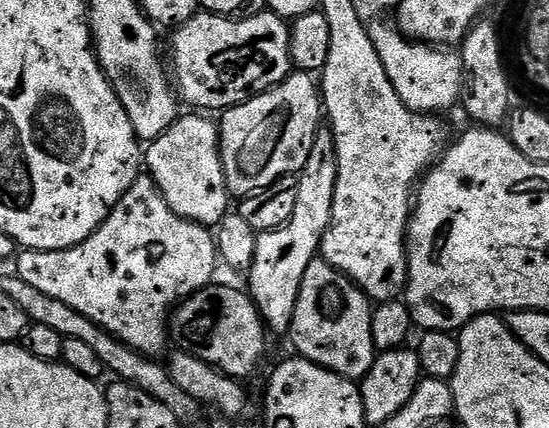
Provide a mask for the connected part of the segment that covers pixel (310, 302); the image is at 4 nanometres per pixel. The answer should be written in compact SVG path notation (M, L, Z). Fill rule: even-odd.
M319 256L308 264L308 272L304 272L304 280L300 284L300 296L296 300L296 312L290 325L289 341L294 341L294 346L301 357L315 362L325 370L336 372L342 378L361 380L366 377L372 368L376 351L372 340L372 313L371 299L363 294L361 288L346 274L341 274L335 266L328 264L326 259Z

